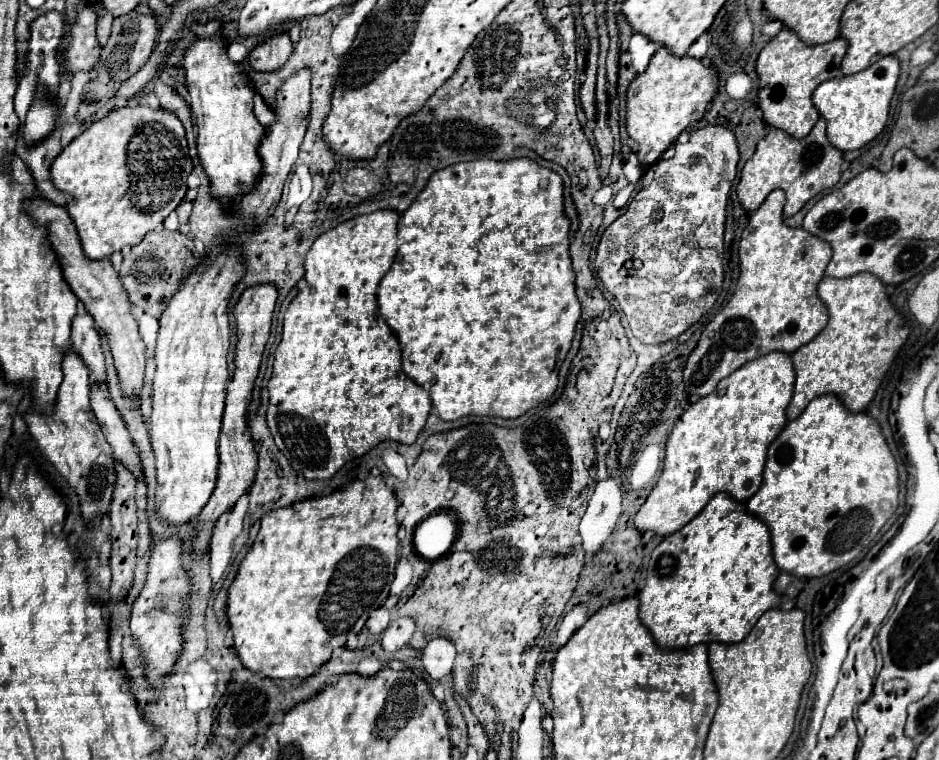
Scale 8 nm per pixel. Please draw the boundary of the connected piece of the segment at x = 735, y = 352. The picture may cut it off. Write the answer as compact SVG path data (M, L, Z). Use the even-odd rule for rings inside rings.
M774 189L766 197L766 201L752 213L740 241L740 279L736 283L736 291L730 303L708 323L696 349L688 357L684 369L684 383L688 395L704 397L712 393L720 379L728 377L744 363L770 351L794 353L826 327L828 309L818 297L818 283L824 277L824 269L828 267L828 261L832 257L832 245L828 245L828 241L820 241L820 237L812 237L804 229L788 227L784 223L784 203L786 193L782 189Z

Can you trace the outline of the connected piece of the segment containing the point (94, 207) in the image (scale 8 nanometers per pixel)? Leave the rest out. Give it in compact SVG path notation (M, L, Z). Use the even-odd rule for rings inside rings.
M126 105L92 123L56 157L52 163L52 183L56 189L72 197L66 211L78 229L84 255L98 261L122 251L122 247L138 245L146 233L154 231L180 205L186 195L186 179L190 171L192 161L188 157L188 143L180 119L166 109Z

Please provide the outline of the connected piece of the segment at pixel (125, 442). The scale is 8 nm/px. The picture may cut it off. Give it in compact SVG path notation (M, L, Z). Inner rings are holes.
M92 383L90 399L92 399L94 415L96 415L100 427L106 435L106 441L112 445L114 459L120 461L126 469L130 469L136 479L144 479L144 469L140 465L140 455L136 453L136 449L132 445L132 437L130 437L118 409L114 407L110 395L104 393L102 389L98 389L98 385Z

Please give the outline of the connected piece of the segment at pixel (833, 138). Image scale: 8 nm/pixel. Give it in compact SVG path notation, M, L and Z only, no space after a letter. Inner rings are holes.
M888 55L856 75L830 79L814 91L812 101L828 123L828 139L834 147L838 147L840 151L860 149L884 131L898 77L900 77L900 59L896 55Z

